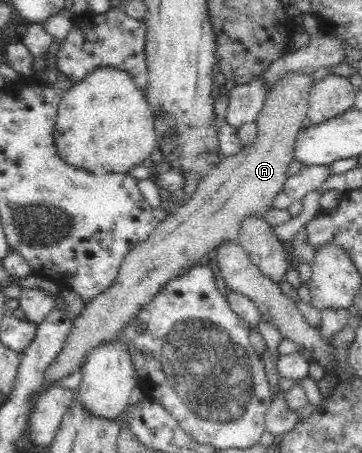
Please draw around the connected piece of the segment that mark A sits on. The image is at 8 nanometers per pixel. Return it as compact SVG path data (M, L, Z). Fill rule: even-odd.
M287 72L271 86L263 109L254 122L257 124L255 142L244 146L237 155L222 156L221 161L200 179L191 198L159 222L149 238L137 244L124 257L109 289L86 303L73 320L61 351L45 371L41 391L75 371L80 372L91 349L111 343L169 280L203 256L212 254L223 241L238 241L239 229L245 217L264 217L286 182L286 172L295 159L295 141L308 111L313 84L311 74Z

